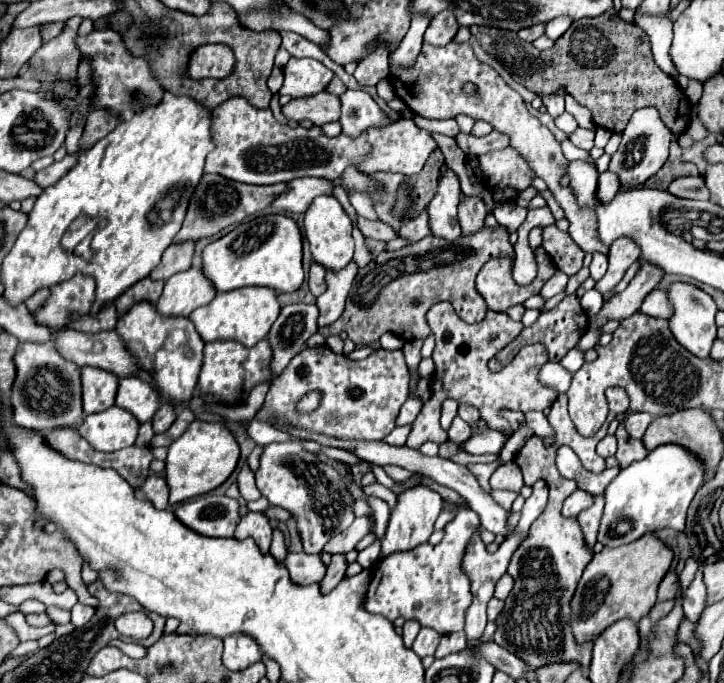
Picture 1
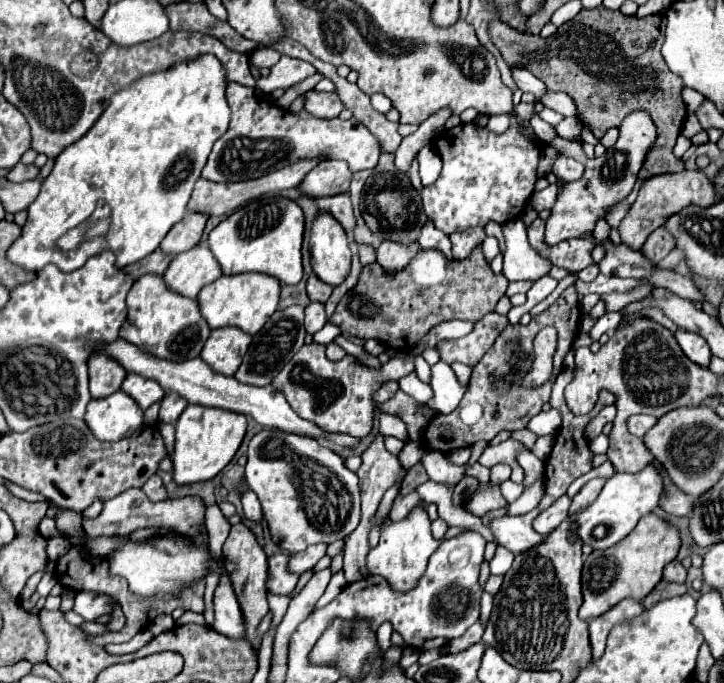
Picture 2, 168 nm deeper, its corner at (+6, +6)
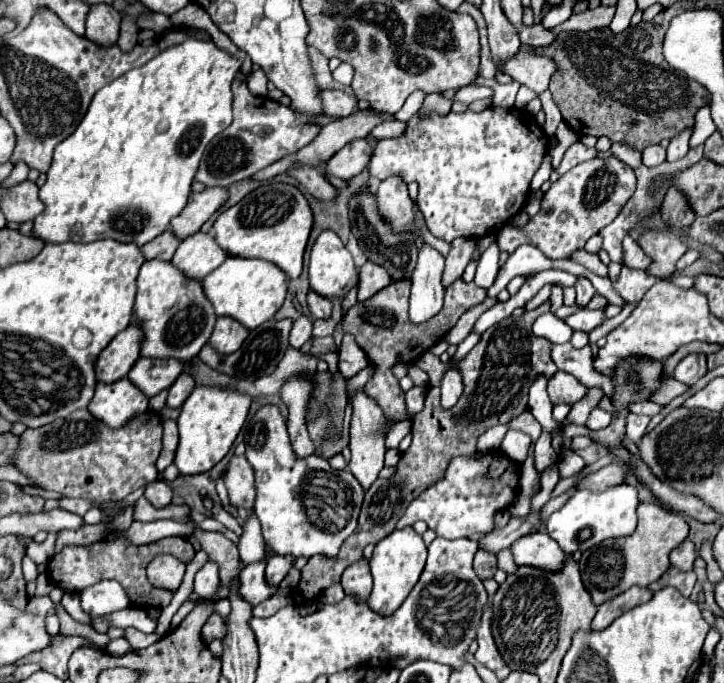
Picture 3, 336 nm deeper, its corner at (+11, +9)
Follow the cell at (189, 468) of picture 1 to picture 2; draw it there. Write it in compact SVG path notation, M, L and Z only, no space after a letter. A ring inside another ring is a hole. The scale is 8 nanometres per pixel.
M188 405L176 423L176 447L172 453L174 481L178 485L208 481L216 477L236 455L246 433L246 417L226 409Z

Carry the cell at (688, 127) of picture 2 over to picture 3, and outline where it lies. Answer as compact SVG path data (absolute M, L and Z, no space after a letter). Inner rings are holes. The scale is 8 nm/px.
M681 130L681 134L673 136L669 146L667 146L667 160L673 162L673 160L679 160L683 158L687 152L689 152L689 140L691 140L691 134L693 130Z

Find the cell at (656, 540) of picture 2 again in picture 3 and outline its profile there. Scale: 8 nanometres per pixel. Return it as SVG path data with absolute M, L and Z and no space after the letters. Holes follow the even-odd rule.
M641 502L637 508L637 516L639 524L631 536L605 540L599 546L585 550L579 560L581 580L591 594L595 606L601 606L605 600L629 590L631 586L645 588L651 582L659 580L661 574L669 568L669 552L679 546L689 534L689 524L683 520L683 516L669 512L657 504Z

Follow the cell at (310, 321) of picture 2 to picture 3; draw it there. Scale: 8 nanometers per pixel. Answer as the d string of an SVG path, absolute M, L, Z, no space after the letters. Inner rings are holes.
M297 318L297 322L293 322L293 330L289 336L289 344L293 348L301 348L313 332L313 320L311 318Z

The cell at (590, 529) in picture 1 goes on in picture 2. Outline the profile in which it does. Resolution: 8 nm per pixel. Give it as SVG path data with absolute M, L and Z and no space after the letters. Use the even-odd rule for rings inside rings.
M592 479L592 481L588 481L588 483L580 489L580 493L572 499L570 513L576 513L576 511L580 511L580 509L586 509L586 505L590 505L590 503L598 497L598 493L602 491L604 483L606 483L606 479Z

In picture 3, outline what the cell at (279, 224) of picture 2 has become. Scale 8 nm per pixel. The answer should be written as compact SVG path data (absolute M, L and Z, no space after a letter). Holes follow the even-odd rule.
M261 184L233 208L221 212L213 224L215 242L239 258L259 258L281 268L291 280L299 278L303 252L313 226L313 214L305 196L291 184Z

